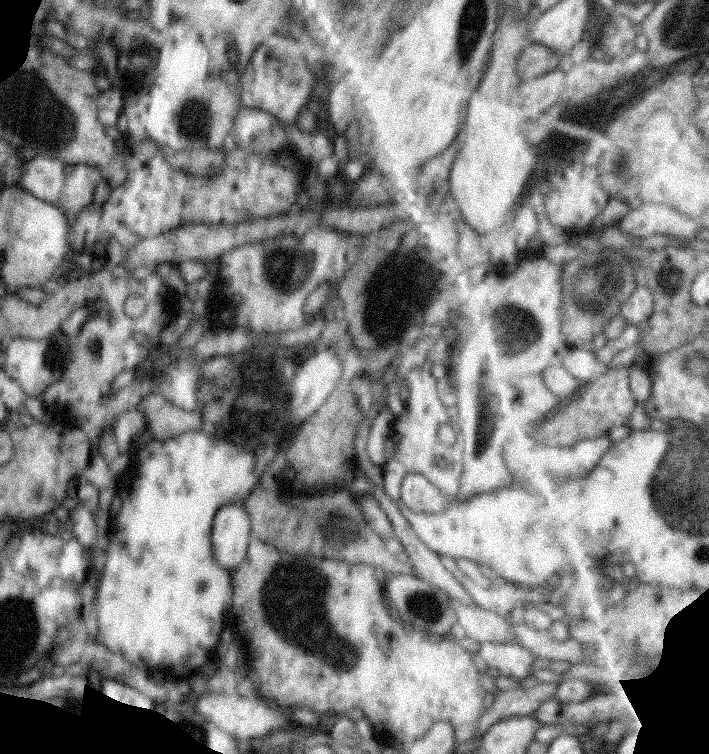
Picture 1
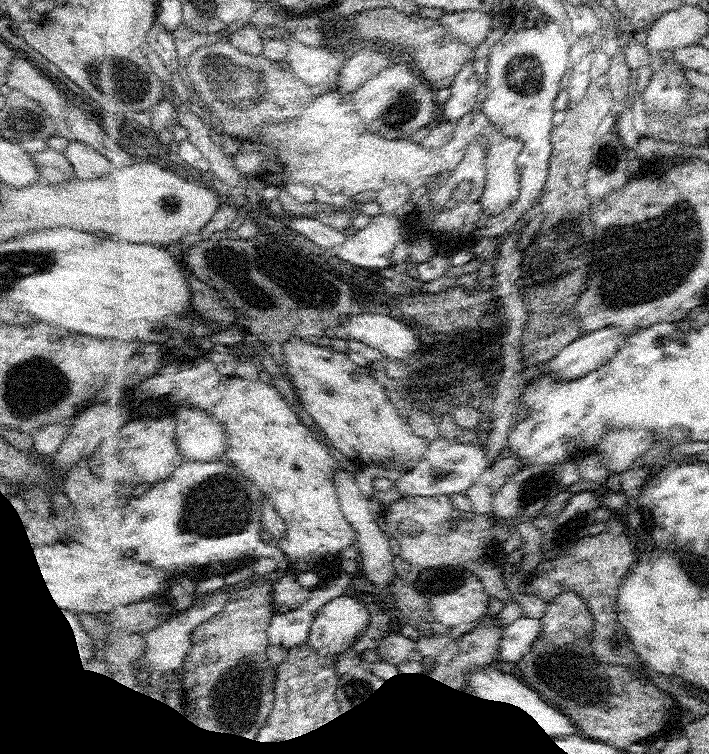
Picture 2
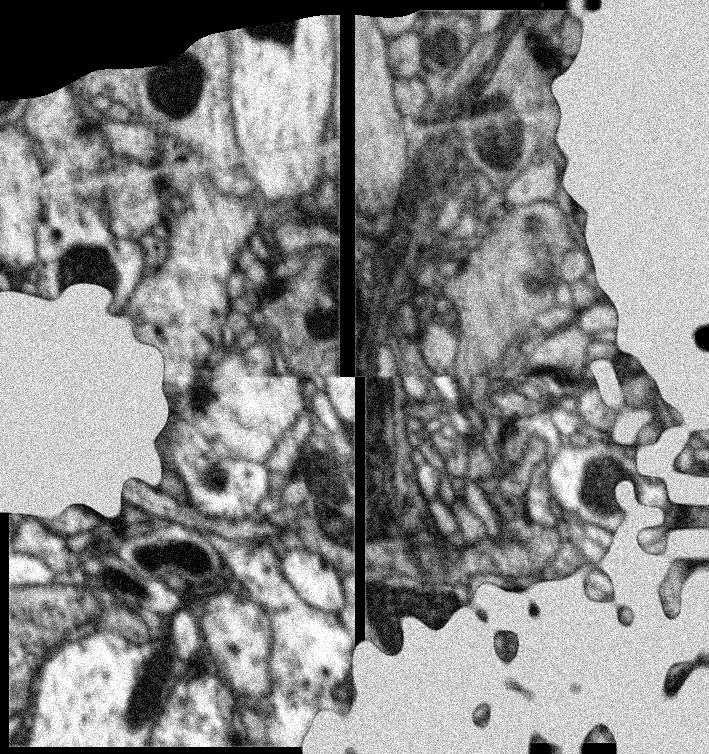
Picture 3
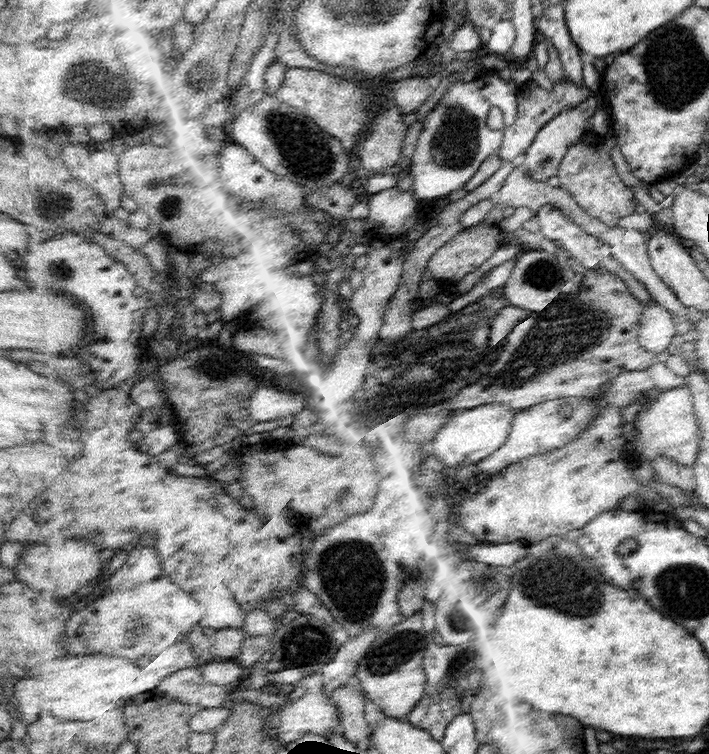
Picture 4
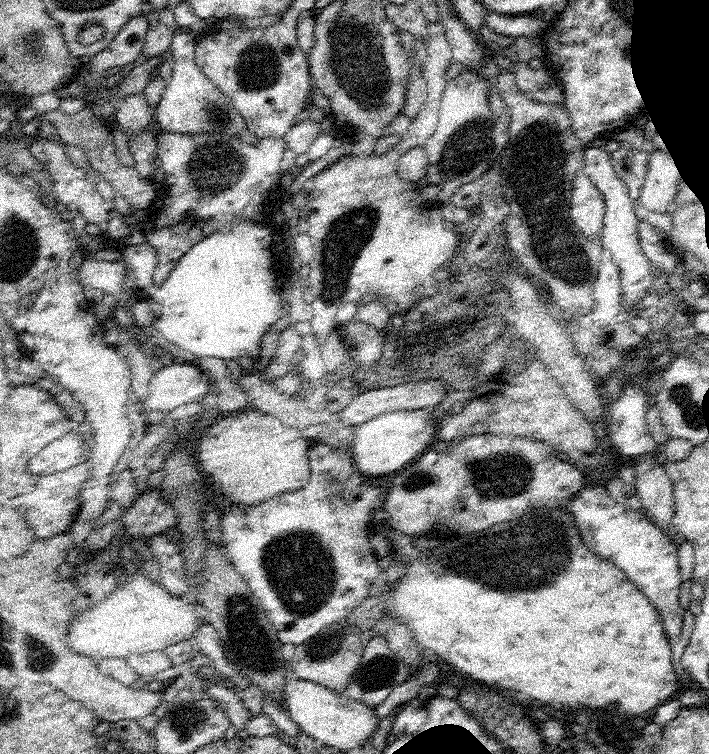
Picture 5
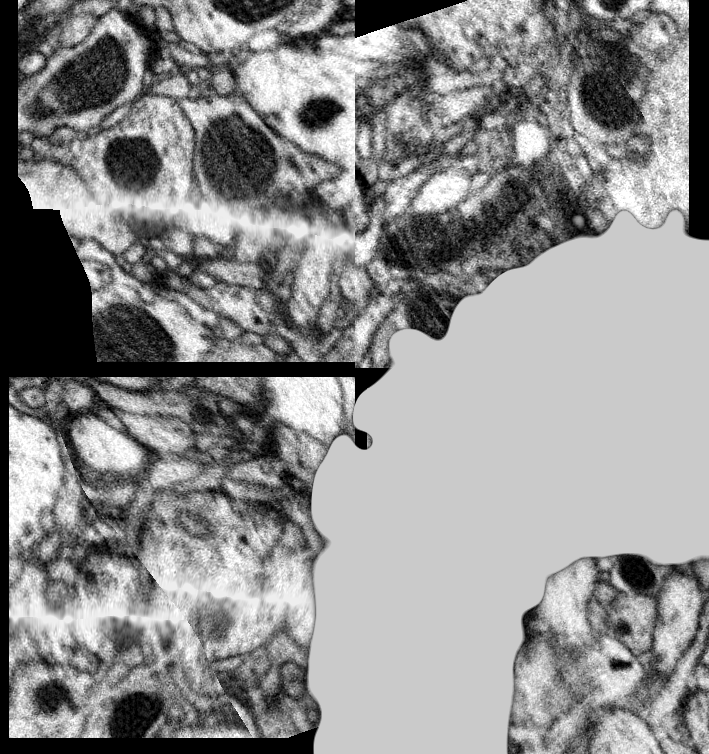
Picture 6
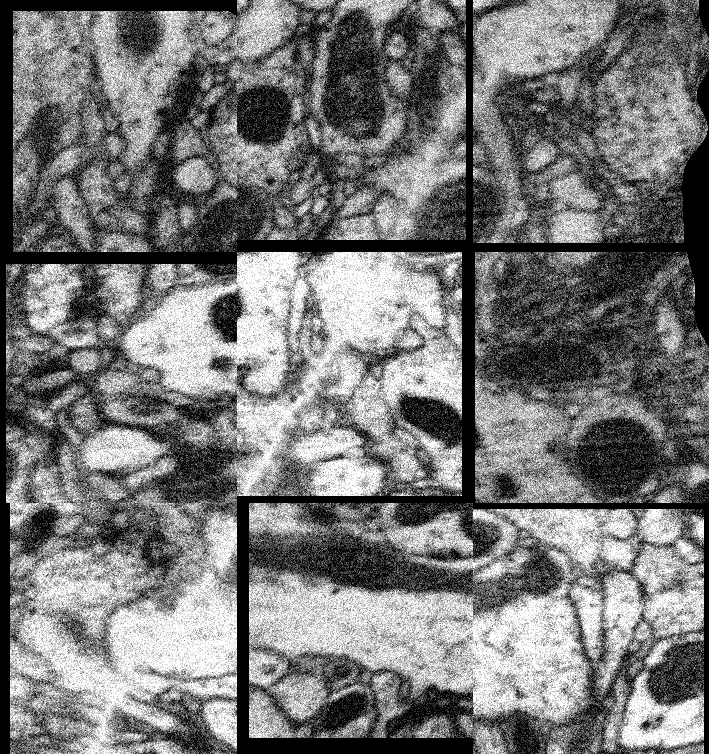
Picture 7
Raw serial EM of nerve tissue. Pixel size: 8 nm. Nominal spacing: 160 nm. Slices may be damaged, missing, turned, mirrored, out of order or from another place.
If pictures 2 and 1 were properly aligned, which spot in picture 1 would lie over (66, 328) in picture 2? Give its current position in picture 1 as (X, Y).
(404, 10)

